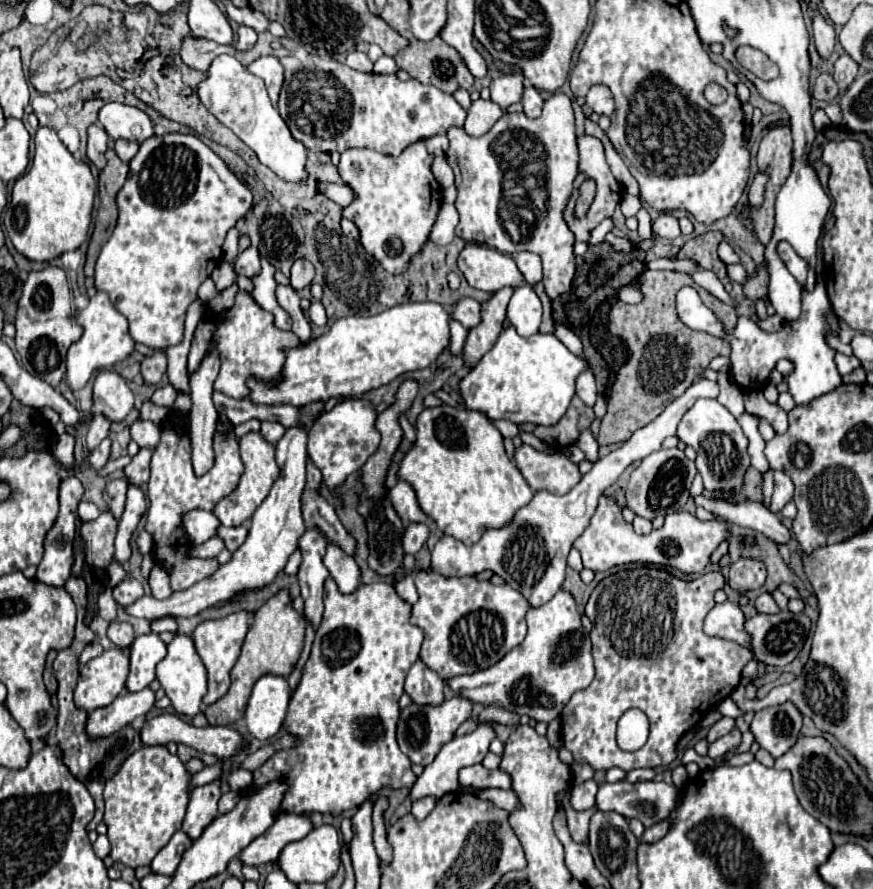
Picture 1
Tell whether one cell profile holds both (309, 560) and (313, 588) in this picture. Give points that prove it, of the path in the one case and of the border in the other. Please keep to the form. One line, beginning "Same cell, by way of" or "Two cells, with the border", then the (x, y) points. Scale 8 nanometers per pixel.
Same cell, by way of (315, 571)

